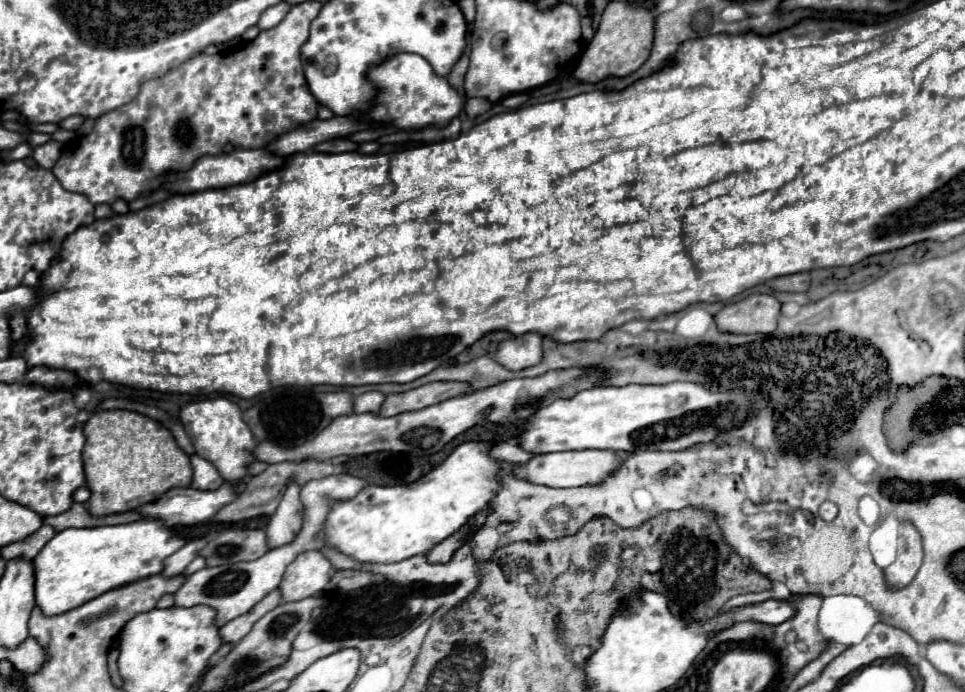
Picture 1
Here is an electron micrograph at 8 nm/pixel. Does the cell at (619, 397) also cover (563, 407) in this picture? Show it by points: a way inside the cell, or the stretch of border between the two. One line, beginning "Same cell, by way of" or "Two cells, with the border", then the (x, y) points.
Same cell, by way of (585, 414)

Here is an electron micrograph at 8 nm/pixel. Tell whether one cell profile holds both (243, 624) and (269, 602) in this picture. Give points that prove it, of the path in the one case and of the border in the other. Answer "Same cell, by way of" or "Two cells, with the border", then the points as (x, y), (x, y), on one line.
Same cell, by way of (256, 615)

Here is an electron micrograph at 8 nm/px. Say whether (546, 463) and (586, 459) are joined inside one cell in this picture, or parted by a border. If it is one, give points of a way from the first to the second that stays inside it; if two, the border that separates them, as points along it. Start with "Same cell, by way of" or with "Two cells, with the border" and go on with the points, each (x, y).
Same cell, by way of (566, 464)

